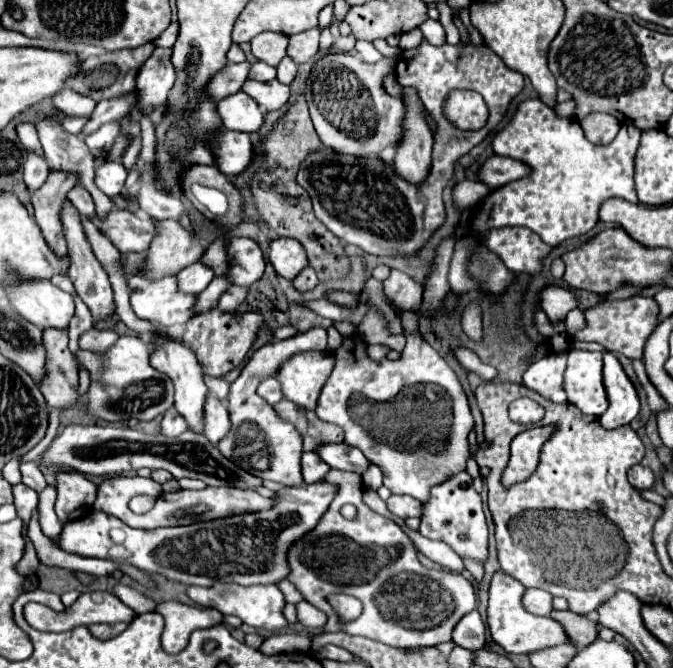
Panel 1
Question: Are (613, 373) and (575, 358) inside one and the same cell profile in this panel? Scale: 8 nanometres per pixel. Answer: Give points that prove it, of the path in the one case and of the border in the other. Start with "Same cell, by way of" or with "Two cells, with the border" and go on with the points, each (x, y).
Two cells, with the border (599, 418), (605, 413), (605, 410), (607, 409), (607, 396), (605, 396), (602, 373), (603, 353)

